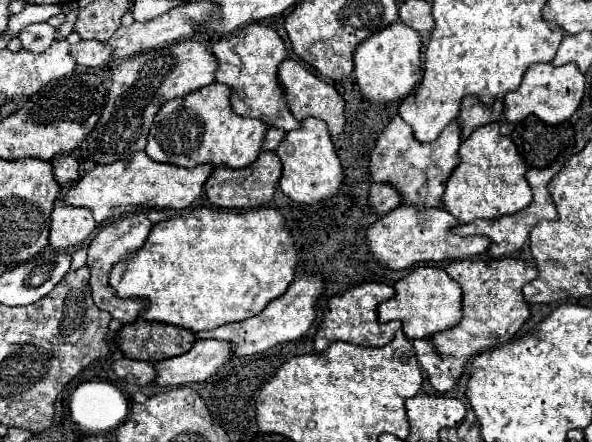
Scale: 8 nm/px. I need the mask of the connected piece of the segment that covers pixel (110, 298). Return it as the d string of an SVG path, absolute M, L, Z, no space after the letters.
M135 213L135 215L131 215L131 217L123 217L121 221L111 221L111 223L103 225L103 227L99 229L99 233L97 233L97 235L91 239L91 243L89 243L87 267L91 269L91 281L89 281L89 285L91 285L93 301L95 301L95 305L97 305L99 309L111 313L111 317L117 319L117 321L121 321L123 325L129 325L131 321L135 321L135 319L141 315L141 311L147 309L149 301L147 301L147 299L135 299L135 297L133 297L133 299L117 297L117 295L115 295L115 289L109 287L109 273L111 273L111 269L113 269L115 263L127 259L129 253L133 253L133 251L137 251L137 249L143 247L145 239L149 237L151 227L153 227L153 225L151 225L151 221L147 219L145 213Z

